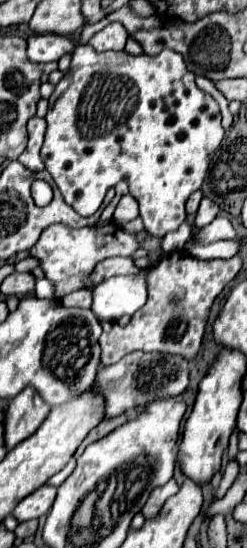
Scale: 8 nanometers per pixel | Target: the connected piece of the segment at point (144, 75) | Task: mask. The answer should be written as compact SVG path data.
M83 44L83 46L77 46L75 52L73 52L73 58L71 58L71 70L67 76L63 76L63 80L55 86L55 92L51 98L49 98L49 112L47 112L47 134L45 134L45 144L41 148L41 158L45 162L45 168L47 172L53 176L63 200L81 216L93 216L103 198L105 198L105 192L109 188L113 188L119 180L127 180L129 184L129 192L131 196L137 200L139 204L139 214L143 218L143 224L145 224L145 230L157 238L163 238L167 232L173 232L181 226L181 222L185 220L185 202L187 198L201 188L205 176L207 176L207 168L209 168L209 154L215 152L223 140L223 126L221 126L221 114L219 114L219 106L217 102L201 92L197 86L195 86L195 76L193 72L187 70L185 62L183 62L183 56L173 52L173 50L163 50L161 54L157 56L129 56L127 52L105 52L105 54L97 54L89 44Z

